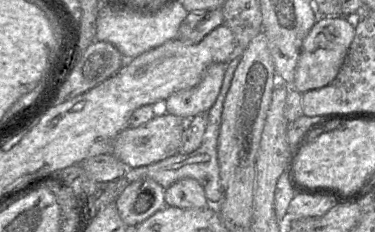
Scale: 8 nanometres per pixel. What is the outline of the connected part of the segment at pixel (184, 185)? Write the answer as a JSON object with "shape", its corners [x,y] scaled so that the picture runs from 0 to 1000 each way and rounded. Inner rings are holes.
{"shape":[[[491,767],[440,815],[440,884],[485,901],[552,897],[560,884],[533,789],[515,767]]]}

